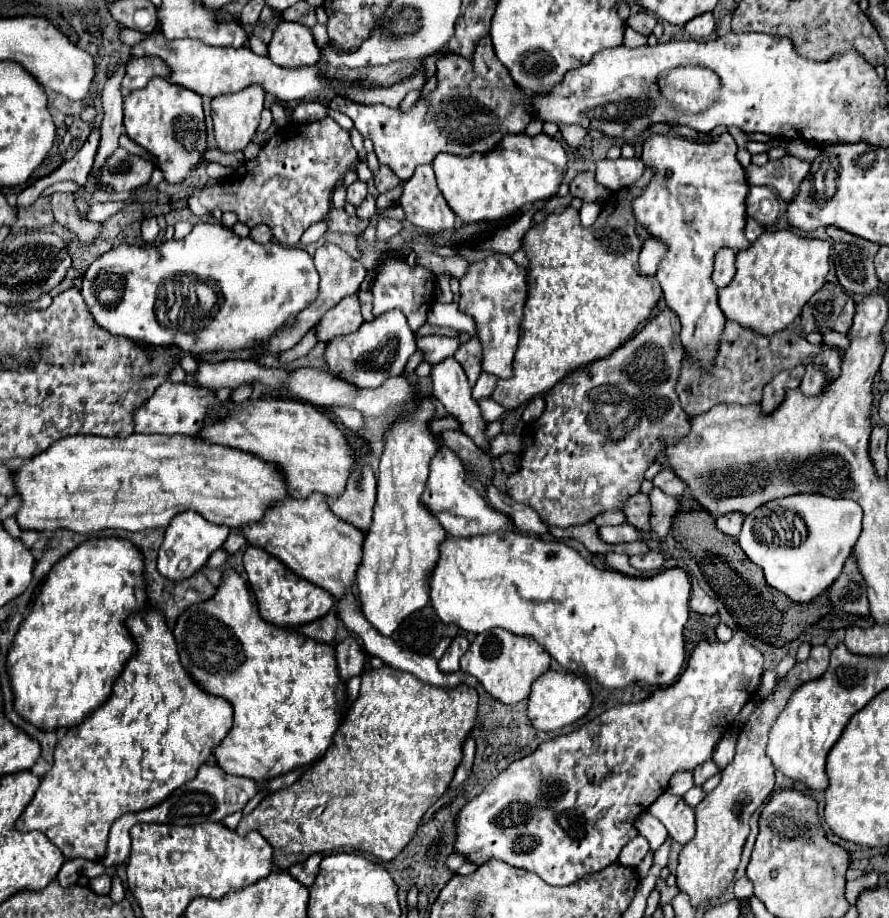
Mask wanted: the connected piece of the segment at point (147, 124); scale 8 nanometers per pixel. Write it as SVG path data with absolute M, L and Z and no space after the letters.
M154 77L144 89L132 91L124 99L124 127L130 139L142 145L158 159L168 183L182 181L206 149L206 125L202 111L202 97L186 87L174 87L164 77Z

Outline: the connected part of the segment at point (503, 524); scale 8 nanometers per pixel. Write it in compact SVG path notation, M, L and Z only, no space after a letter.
M442 447L430 465L430 477L422 501L438 517L450 537L474 537L494 531L514 531L514 523L492 505L488 505L486 499L470 485L460 459L448 447Z

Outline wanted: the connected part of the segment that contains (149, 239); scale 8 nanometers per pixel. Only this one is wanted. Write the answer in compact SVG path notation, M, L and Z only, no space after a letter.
M148 214L142 221L142 239L146 243L152 243L158 236L160 227L154 214Z

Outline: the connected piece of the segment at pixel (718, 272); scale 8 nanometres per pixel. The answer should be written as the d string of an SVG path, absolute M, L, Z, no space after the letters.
M722 247L722 251L718 251L718 255L714 257L714 273L712 273L712 281L718 289L726 287L732 279L734 279L734 249L730 247Z

